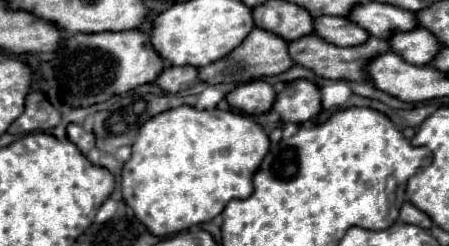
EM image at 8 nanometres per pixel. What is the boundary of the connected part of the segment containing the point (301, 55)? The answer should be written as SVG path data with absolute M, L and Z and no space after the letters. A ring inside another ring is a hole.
M305 35L305 37L299 37L297 41L289 43L289 55L293 57L293 63L297 63L297 65L301 65L319 77L325 77L325 79L347 79L347 81L365 79L365 65L369 63L369 59L373 59L381 53L387 53L387 51L389 51L387 41L377 39L377 37L371 37L365 45L345 47L345 49L335 47L331 43L325 43L317 35Z

